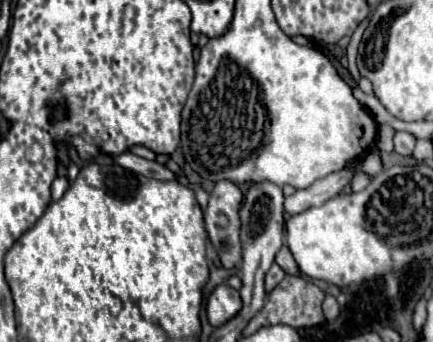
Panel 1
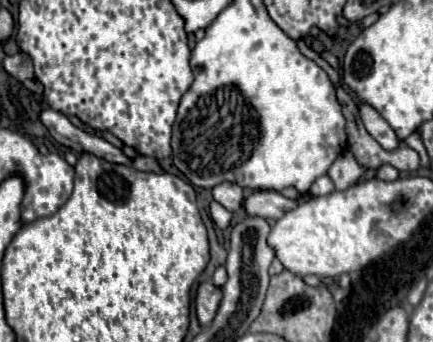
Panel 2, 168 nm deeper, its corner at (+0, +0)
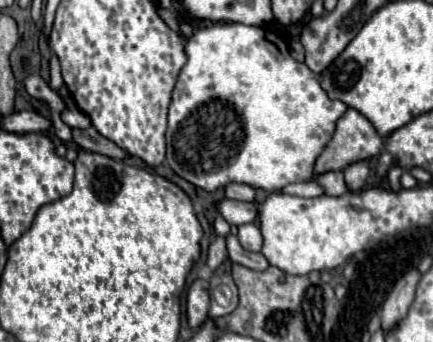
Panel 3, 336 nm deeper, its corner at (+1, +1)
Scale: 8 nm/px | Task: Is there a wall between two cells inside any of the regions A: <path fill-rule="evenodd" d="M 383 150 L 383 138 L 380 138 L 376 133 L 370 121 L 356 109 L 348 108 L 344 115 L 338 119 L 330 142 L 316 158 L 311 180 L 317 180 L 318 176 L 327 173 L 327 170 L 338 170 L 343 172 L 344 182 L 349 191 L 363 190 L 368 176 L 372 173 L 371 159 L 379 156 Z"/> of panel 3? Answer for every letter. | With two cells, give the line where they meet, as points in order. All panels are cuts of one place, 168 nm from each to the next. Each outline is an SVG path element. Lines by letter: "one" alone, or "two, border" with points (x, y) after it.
A: two, border (369, 163), (366, 160), (358, 160), (349, 164), (342, 171)

